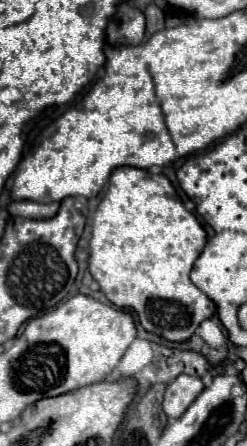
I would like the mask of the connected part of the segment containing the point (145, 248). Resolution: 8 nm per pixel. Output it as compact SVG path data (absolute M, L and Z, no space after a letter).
M122 166L112 172L108 192L94 214L88 268L92 276L96 274L94 278L100 284L104 296L116 308L128 308L136 312L146 332L156 334L168 342L186 342L196 334L204 320L216 316L216 304L190 280L192 264L202 254L206 242L206 230L196 220L196 216L184 208L176 188L164 174Z

